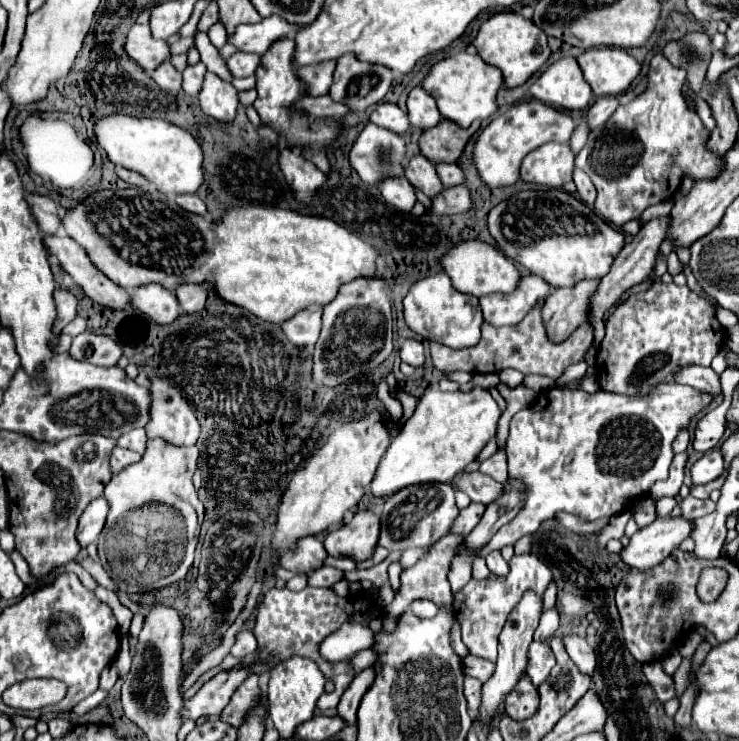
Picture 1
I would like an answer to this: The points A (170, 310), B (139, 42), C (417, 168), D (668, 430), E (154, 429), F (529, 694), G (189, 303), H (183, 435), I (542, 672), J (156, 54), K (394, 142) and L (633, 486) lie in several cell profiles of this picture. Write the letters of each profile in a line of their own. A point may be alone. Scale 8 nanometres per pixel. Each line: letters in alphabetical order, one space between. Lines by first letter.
A
B J
C
D L
E H
F
G
I
K

